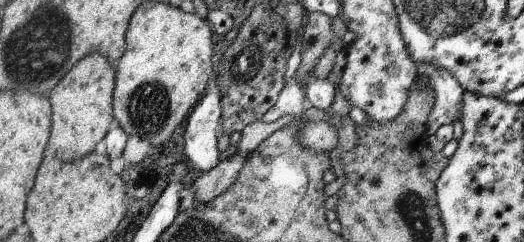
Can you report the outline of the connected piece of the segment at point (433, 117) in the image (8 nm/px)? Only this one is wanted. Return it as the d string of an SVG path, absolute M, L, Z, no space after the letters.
M422 64L420 72L426 73L434 84L435 104L427 119L428 135L433 139L440 126L453 124L460 120L465 94L459 81L448 70L437 68L432 64Z

